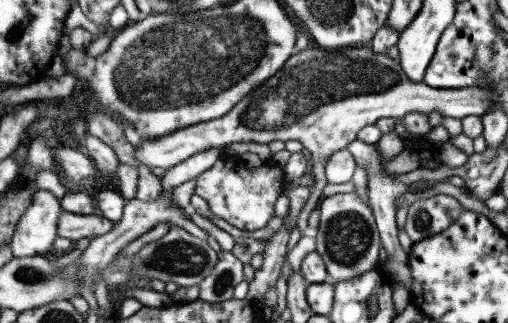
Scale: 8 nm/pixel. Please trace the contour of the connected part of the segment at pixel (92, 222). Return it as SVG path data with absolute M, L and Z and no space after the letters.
M71 212L60 213L57 218L57 236L68 238L70 241L79 240L79 238L95 238L111 230L115 222L107 220L104 217L94 215L71 214Z

